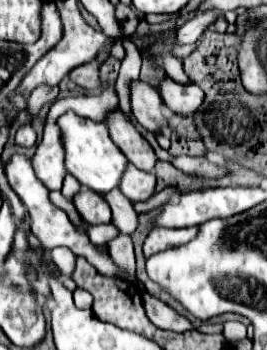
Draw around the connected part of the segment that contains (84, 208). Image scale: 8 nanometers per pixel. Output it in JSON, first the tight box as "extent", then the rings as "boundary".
{"extent":[75,187,111,225],"boundary":[[[87,187],[81,189],[81,193],[77,193],[75,207],[77,207],[79,215],[91,225],[111,223],[111,207],[107,205],[107,201],[103,201],[103,197],[99,193],[95,193]]]}

